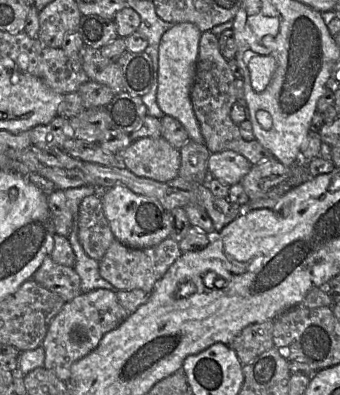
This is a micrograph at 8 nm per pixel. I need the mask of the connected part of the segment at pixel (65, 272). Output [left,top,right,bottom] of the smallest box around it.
[32,255,81,302]

